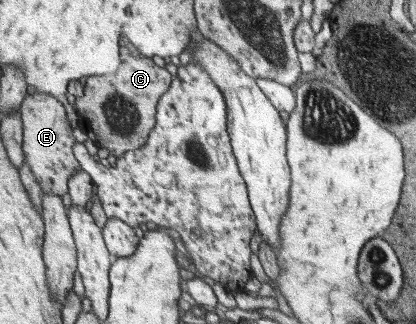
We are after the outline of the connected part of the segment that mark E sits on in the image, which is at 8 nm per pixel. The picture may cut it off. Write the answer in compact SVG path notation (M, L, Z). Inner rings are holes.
M35 91L28 94L21 105L22 121L24 121L24 157L25 163L32 166L32 171L38 178L45 195L69 194L70 178L82 170L79 160L76 159L76 137L66 107L56 96L46 92Z

